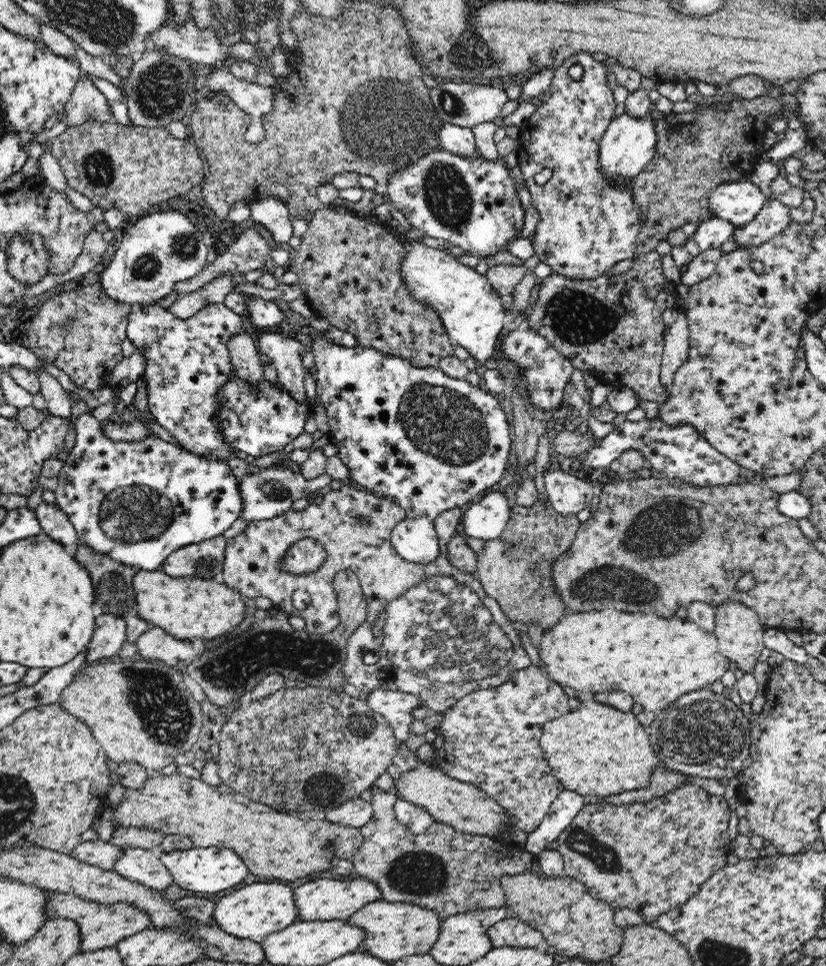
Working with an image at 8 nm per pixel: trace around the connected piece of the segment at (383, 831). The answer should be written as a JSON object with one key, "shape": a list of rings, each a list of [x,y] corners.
{"shape":[[[374,787],[371,800],[372,818],[360,829],[363,843],[358,848],[358,852],[350,858],[356,875],[378,887],[379,901],[414,904],[436,911],[439,917],[446,918],[446,916],[454,916],[462,912],[507,906],[505,892],[501,885],[501,878],[504,875],[514,876],[528,871],[534,875],[543,874],[537,855],[528,851],[524,852],[520,848],[516,850],[516,848],[504,846],[498,843],[496,838],[463,833],[441,822],[432,823],[422,834],[408,834],[407,826],[395,816],[395,802],[396,795],[392,793],[392,790],[385,792]]]}

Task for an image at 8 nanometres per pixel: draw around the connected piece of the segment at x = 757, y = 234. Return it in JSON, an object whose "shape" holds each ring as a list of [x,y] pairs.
{"shape":[[[768,199],[755,220],[737,227],[730,238],[735,242],[736,248],[744,248],[750,254],[752,248],[780,234],[790,221],[790,208],[784,207],[778,200]]]}

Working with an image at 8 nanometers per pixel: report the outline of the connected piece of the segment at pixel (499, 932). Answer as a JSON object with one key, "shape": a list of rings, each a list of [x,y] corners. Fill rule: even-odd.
{"shape":[[[515,916],[492,924],[486,928],[486,935],[488,935],[491,945],[496,948],[535,948],[543,939],[540,931],[524,924]]]}

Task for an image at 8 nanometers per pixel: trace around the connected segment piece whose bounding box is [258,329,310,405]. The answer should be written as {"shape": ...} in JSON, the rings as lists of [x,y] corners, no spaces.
{"shape":[[[276,329],[267,330],[259,337],[260,352],[267,354],[277,370],[281,388],[294,401],[310,405],[304,389],[305,369],[302,367],[302,345],[298,341],[285,338]]]}

